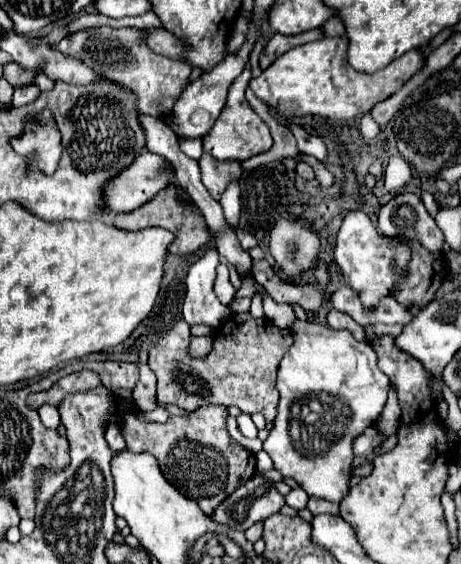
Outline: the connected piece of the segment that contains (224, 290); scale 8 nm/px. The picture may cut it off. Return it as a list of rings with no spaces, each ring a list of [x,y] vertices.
[[[219,264],[217,268],[217,278],[215,278],[215,294],[219,298],[221,304],[229,304],[233,300],[233,294],[235,294],[235,288],[231,286],[229,282],[229,272],[227,272],[227,266]]]

